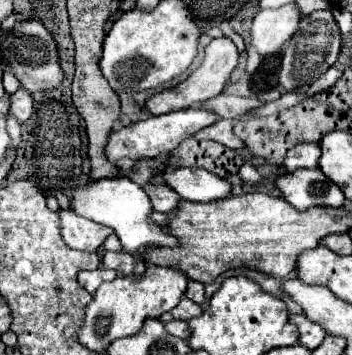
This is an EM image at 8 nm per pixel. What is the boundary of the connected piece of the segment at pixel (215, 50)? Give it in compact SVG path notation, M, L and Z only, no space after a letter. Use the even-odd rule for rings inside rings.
M215 38L209 42L209 46L205 48L205 58L203 58L203 64L183 82L179 82L177 86L169 88L169 90L163 90L155 96L151 96L147 100L147 110L153 114L153 116L159 116L159 114L169 114L169 112L175 112L175 110L187 110L187 108L199 108L201 102L209 100L209 98L215 98L221 94L229 74L233 72L233 68L237 66L237 58L239 58L239 50L237 46L229 40L229 38Z

